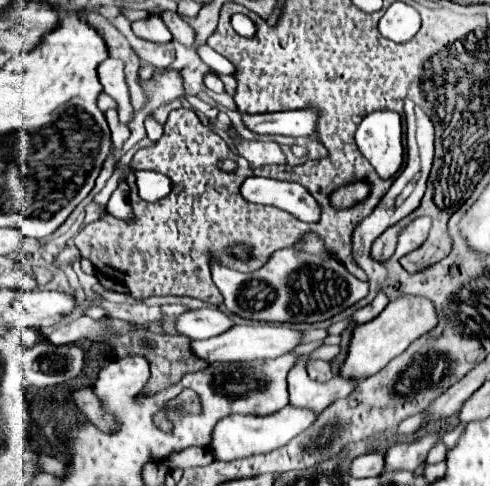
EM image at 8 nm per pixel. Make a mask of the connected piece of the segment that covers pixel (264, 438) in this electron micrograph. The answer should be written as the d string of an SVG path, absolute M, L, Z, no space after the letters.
M286 406L280 412L270 414L270 416L242 416L242 414L226 416L214 428L214 436L212 436L214 458L228 462L228 460L246 458L252 454L272 452L272 450L288 444L296 434L304 432L304 428L310 428L316 422L316 416L320 416L320 414L312 412L312 410L296 408L296 406Z

